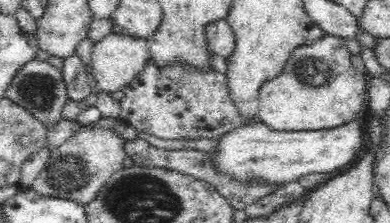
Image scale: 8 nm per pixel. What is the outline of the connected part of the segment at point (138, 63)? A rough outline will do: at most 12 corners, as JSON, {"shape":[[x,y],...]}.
{"shape":[[110,32],[88,71],[100,91],[121,90],[144,71],[148,42]]}

